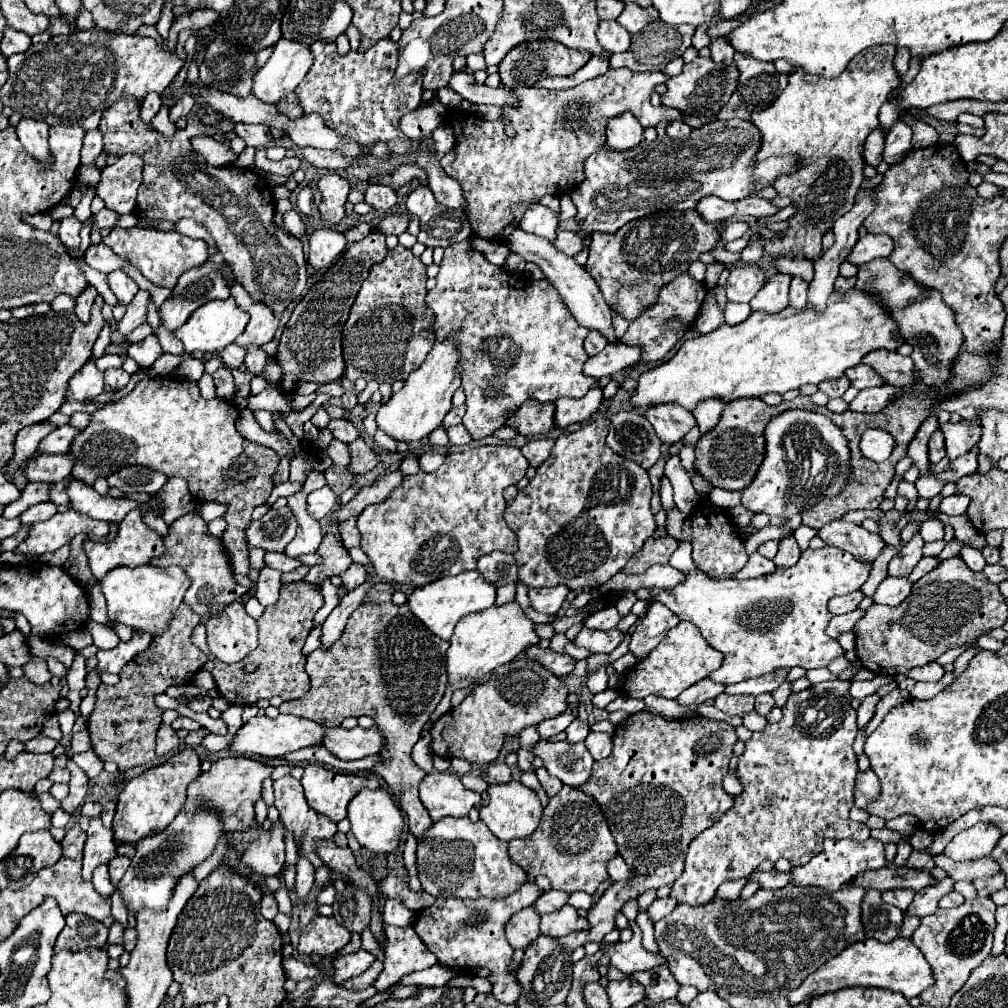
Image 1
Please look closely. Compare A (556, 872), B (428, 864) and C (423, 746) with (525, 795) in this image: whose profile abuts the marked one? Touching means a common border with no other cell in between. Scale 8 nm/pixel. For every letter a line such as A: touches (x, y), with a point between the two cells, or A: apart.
A: touches (532, 831)
B: touches (492, 832)
C: apart

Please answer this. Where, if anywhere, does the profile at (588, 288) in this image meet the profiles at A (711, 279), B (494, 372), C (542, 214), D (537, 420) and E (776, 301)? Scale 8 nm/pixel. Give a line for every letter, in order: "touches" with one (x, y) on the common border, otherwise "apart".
A: apart
B: touches (566, 304)
C: touches (535, 234)
D: apart
E: apart

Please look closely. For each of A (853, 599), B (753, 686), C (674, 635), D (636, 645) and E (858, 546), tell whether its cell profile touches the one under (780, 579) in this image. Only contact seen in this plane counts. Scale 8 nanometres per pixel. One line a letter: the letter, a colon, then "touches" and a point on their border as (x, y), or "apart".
A: touches (838, 595)
B: touches (756, 677)
C: touches (706, 642)
D: touches (668, 608)
E: touches (849, 552)

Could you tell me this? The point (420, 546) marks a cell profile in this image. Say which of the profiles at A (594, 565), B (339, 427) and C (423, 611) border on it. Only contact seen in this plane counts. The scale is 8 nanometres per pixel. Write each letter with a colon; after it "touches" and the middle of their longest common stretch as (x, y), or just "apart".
A: touches (510, 528)
B: apart
C: touches (444, 576)

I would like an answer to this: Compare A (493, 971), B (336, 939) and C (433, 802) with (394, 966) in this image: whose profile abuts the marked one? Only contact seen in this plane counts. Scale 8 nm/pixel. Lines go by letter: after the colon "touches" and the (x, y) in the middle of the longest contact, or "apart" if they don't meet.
A: touches (424, 943)
B: apart
C: apart

